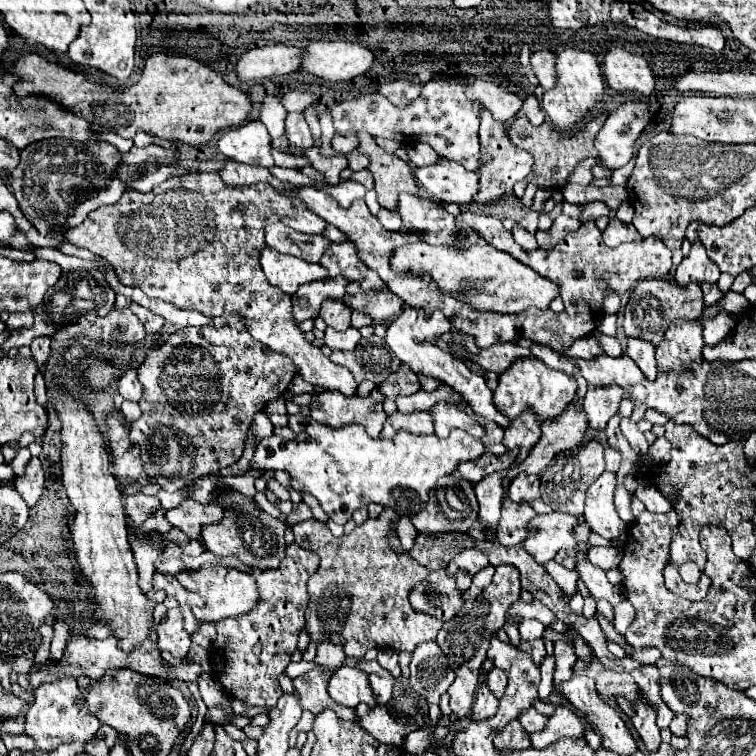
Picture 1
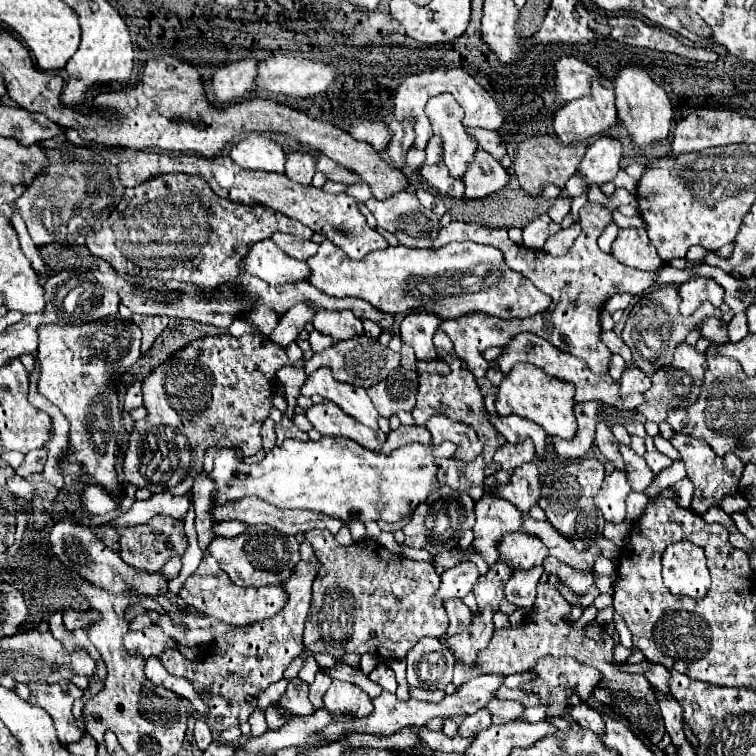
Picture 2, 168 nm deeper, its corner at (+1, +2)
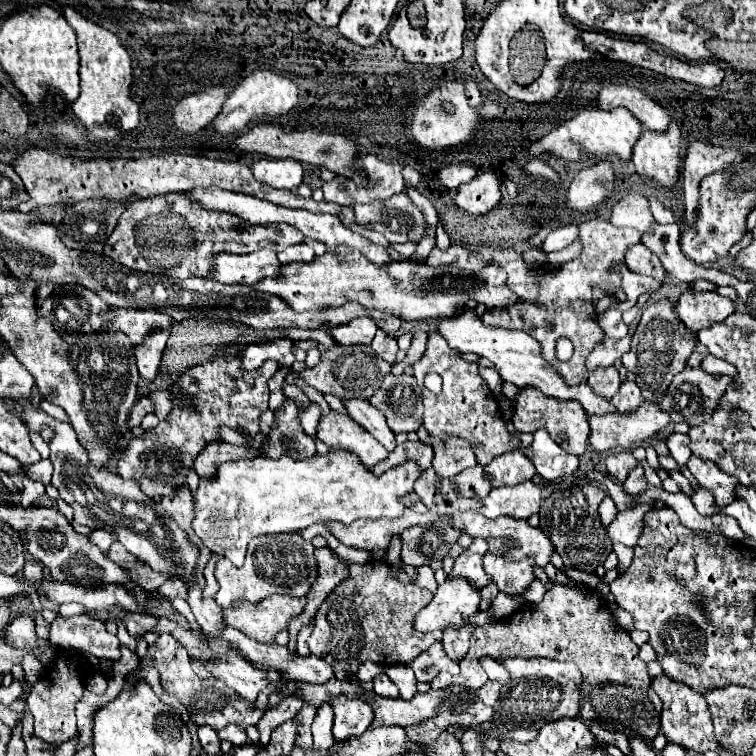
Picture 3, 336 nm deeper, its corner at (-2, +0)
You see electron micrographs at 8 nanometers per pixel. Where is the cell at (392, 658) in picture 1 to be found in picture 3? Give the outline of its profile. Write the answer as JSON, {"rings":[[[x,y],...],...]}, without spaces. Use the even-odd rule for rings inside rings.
{"rings":[[[378,674],[372,682],[374,682],[374,692],[378,696],[388,696],[388,698],[398,698],[400,696],[396,684],[386,674]]]}

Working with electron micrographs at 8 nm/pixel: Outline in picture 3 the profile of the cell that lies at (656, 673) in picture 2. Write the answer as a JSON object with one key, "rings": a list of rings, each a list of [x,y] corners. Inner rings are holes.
{"rings":[[[666,676],[654,678],[652,688],[656,690],[656,694],[660,696],[660,700],[664,704],[660,730],[666,736],[668,742],[680,744],[680,746],[684,746],[688,750],[696,750],[696,752],[706,752],[706,750],[722,752],[722,746],[714,738],[714,728],[712,728],[712,720],[710,720],[710,712],[708,712],[708,702],[700,694],[696,694],[688,686],[682,686],[680,682],[674,682]]]}

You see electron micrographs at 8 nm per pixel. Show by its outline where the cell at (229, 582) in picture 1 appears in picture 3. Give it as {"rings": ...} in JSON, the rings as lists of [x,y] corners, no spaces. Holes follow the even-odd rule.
{"rings":[[[270,596],[260,604],[236,604],[224,610],[224,620],[228,626],[240,630],[248,638],[272,644],[276,634],[288,628],[288,622],[298,616],[306,606],[306,598],[292,596]]]}

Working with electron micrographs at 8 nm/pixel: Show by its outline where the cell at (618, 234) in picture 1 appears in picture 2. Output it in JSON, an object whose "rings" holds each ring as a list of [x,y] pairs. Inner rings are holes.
{"rings":[[[621,228],[611,246],[611,252],[619,262],[637,270],[657,270],[665,264],[657,256],[657,250],[649,244],[645,228]]]}

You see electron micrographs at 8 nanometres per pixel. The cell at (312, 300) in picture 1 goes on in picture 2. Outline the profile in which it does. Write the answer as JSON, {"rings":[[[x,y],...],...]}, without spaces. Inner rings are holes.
{"rings":[[[305,300],[305,304],[295,304],[293,308],[289,308],[289,312],[285,312],[285,316],[281,316],[281,322],[269,334],[269,338],[275,344],[279,344],[281,348],[285,348],[289,342],[293,342],[299,336],[299,332],[305,328],[305,324],[311,322],[315,312],[317,312],[317,308],[313,308],[307,300]]]}

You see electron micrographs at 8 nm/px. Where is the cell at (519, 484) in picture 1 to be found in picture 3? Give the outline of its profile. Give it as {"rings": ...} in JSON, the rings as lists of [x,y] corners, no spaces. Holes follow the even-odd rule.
{"rings":[[[528,480],[516,486],[500,486],[492,488],[490,494],[482,500],[482,514],[486,518],[520,518],[528,520],[530,514],[538,512],[540,508],[540,488]]]}

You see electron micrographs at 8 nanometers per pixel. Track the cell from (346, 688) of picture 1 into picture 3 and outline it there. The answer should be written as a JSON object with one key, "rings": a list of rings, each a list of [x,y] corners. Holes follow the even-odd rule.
{"rings":[[[338,696],[332,700],[334,710],[334,738],[336,742],[344,742],[352,736],[364,734],[374,720],[374,712],[370,704],[360,698]]]}

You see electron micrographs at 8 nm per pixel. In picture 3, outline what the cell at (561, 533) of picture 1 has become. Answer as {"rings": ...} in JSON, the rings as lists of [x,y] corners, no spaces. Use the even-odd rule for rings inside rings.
{"rings":[[[486,552],[482,562],[490,580],[504,594],[524,594],[530,582],[534,580],[532,558],[526,558],[520,562],[506,562],[502,556],[494,556]]]}

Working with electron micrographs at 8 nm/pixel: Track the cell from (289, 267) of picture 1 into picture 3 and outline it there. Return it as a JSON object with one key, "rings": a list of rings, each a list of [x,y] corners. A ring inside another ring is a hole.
{"rings":[[[258,250],[252,254],[218,254],[212,264],[210,280],[220,284],[256,284],[266,276],[280,274],[280,262],[276,252]]]}

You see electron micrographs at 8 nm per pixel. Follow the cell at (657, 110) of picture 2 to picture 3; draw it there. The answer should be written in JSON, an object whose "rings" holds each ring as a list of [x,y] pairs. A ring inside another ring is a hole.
{"rings":[[[676,122],[670,124],[670,130],[666,134],[654,134],[650,130],[644,130],[642,138],[634,146],[632,156],[636,174],[656,182],[666,190],[672,190],[680,176],[680,146],[682,136]]]}

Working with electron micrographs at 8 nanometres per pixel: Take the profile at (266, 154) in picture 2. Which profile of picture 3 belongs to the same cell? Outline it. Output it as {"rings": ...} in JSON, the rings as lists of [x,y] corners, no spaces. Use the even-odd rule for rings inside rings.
{"rings":[[[256,160],[252,174],[258,182],[264,182],[278,190],[296,190],[304,180],[304,168],[296,160]]]}

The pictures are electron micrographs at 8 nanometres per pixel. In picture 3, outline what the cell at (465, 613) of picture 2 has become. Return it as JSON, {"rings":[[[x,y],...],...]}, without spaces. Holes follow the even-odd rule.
{"rings":[[[466,624],[464,628],[456,630],[456,628],[450,628],[448,632],[444,632],[444,638],[442,638],[442,644],[444,644],[444,652],[448,658],[452,658],[454,662],[460,662],[468,648],[470,648],[470,636],[472,636],[472,630],[474,626]]]}

